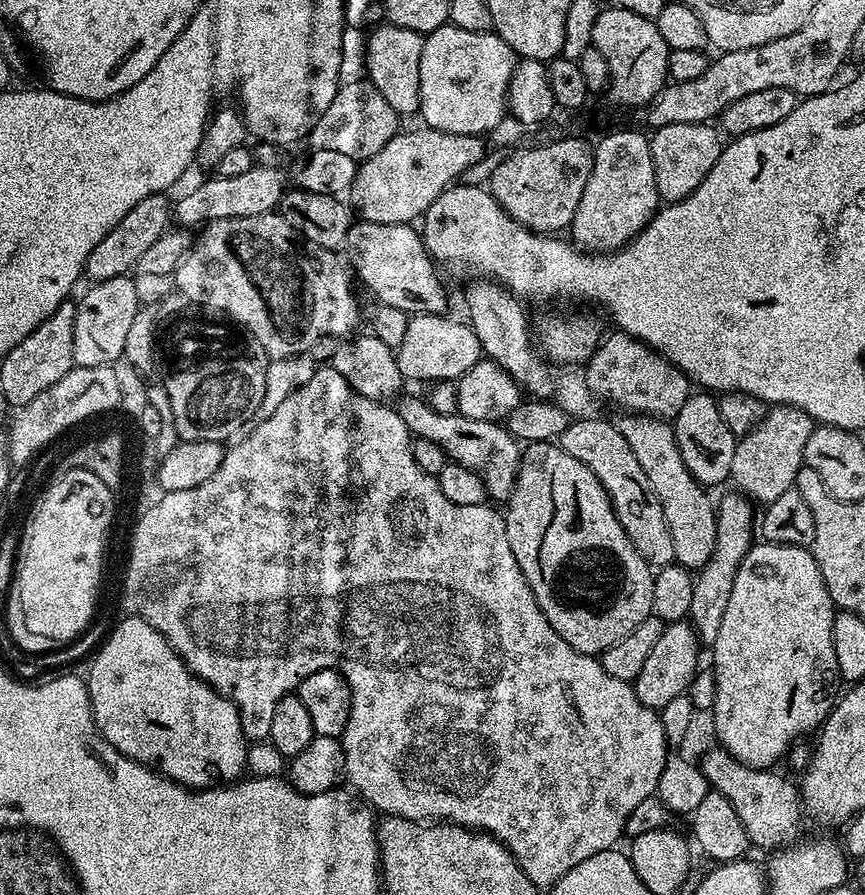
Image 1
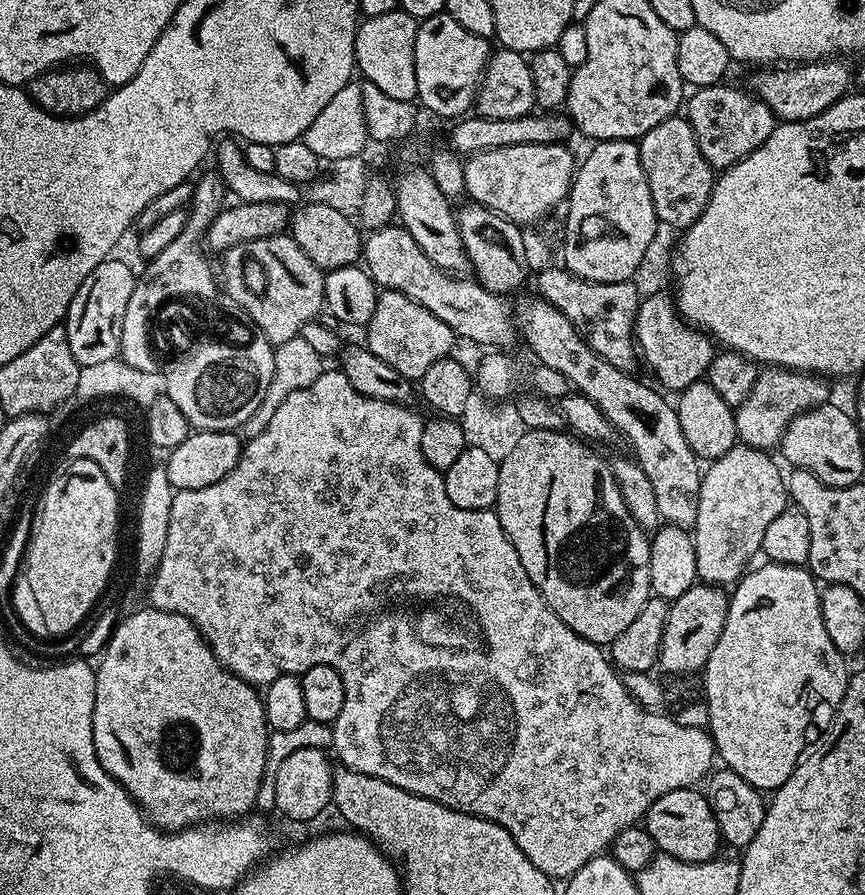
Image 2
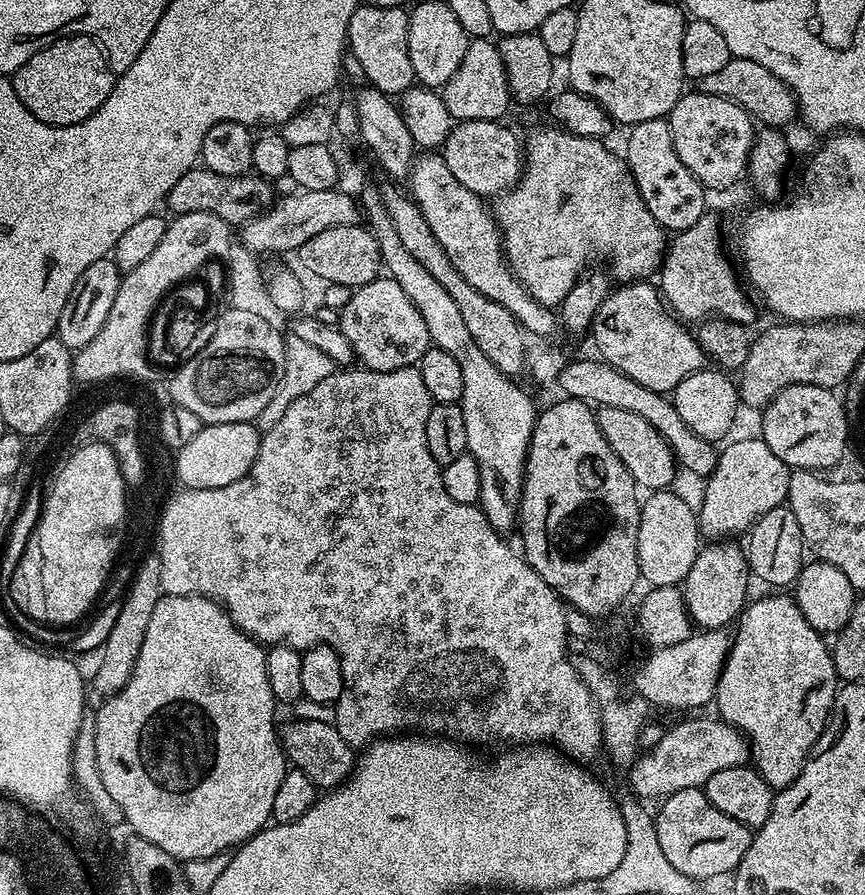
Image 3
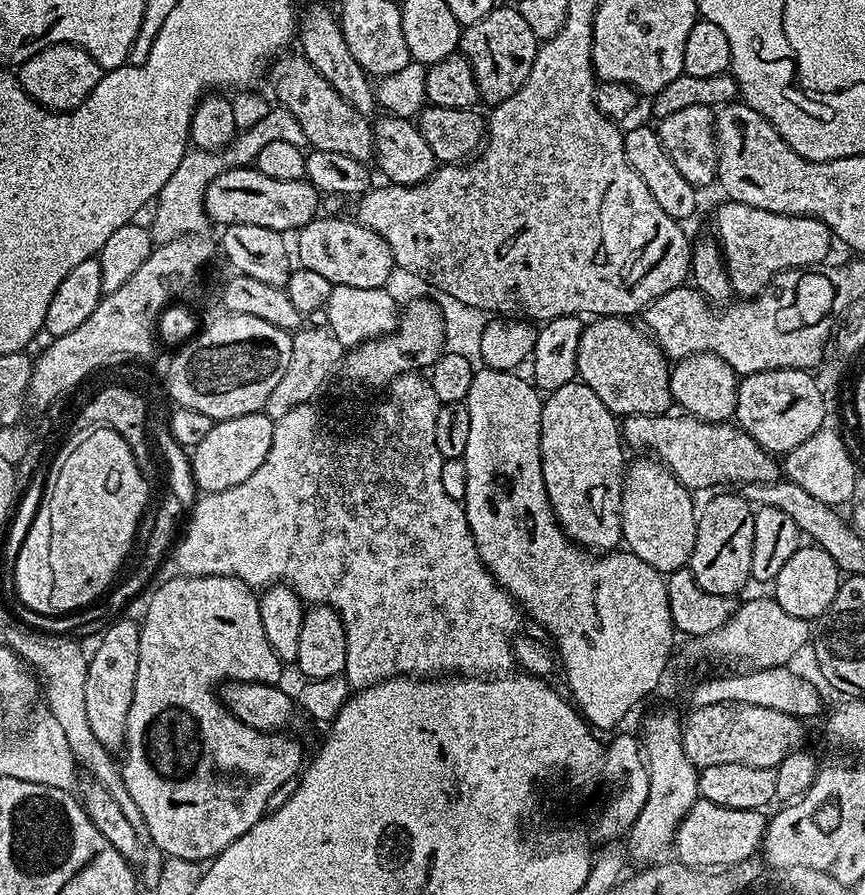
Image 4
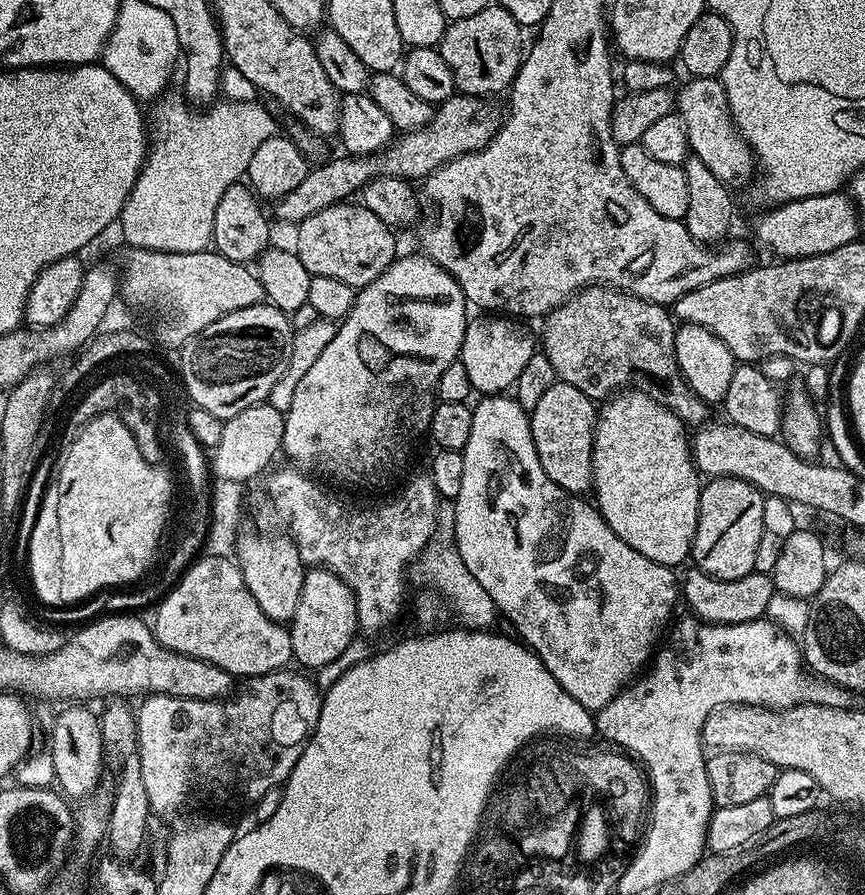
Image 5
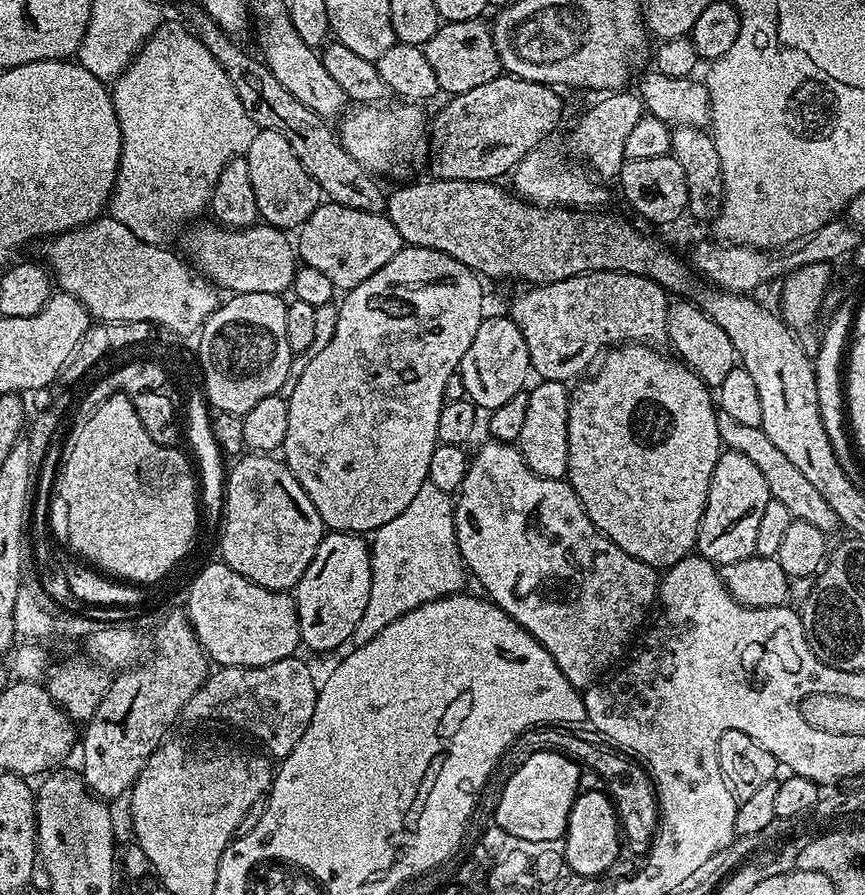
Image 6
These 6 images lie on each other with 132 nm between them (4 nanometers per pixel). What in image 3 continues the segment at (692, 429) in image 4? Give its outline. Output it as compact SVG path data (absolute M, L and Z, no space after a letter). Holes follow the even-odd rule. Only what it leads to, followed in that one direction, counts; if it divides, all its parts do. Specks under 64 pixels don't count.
M613 406L597 407L595 409L598 430L602 430L602 438L610 442L610 450L618 454L622 466L630 470L634 482L647 490L668 490L673 487L672 479L678 473L676 456L662 434L639 414L620 410Z

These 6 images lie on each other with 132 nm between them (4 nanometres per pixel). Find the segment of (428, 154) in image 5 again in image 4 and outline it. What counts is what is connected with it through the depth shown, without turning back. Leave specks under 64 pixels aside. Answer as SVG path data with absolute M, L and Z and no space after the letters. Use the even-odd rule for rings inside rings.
M254 166L227 168L206 186L204 195L204 213L213 225L249 224L262 226L281 234L292 234L306 227L311 220L317 219L316 207L322 200L308 179L283 180L270 178Z

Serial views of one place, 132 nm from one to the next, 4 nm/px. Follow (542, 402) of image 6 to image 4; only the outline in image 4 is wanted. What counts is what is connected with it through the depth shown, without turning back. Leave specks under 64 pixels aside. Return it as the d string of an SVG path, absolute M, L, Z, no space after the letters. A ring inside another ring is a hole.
M573 382L558 386L558 390L547 393L542 403L542 430L540 431L540 461L542 478L546 482L546 494L560 523L560 528L574 544L585 550L603 554L619 549L622 544L622 494L626 471L626 445L622 439L622 428L618 417L606 410L598 394L590 386Z

